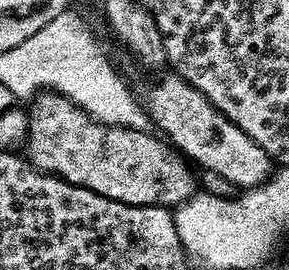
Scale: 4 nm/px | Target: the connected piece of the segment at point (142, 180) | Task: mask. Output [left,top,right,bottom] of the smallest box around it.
[24,91,195,210]

